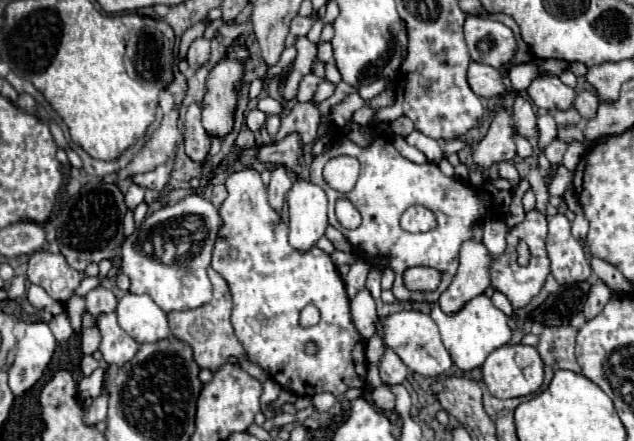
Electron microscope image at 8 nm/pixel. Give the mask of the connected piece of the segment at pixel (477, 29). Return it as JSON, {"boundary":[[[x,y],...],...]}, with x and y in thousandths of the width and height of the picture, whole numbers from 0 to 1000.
{"boundary":[[[737,36],[733,95],[743,136],[787,154],[809,136],[815,118],[815,91],[806,63],[790,50],[765,45],[756,36]]]}

